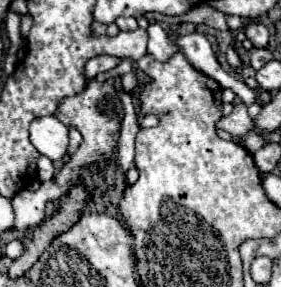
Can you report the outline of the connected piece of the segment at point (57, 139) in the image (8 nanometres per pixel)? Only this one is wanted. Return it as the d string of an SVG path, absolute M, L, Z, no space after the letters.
M54 116L34 118L30 122L30 142L50 160L62 160L68 152L68 128Z

